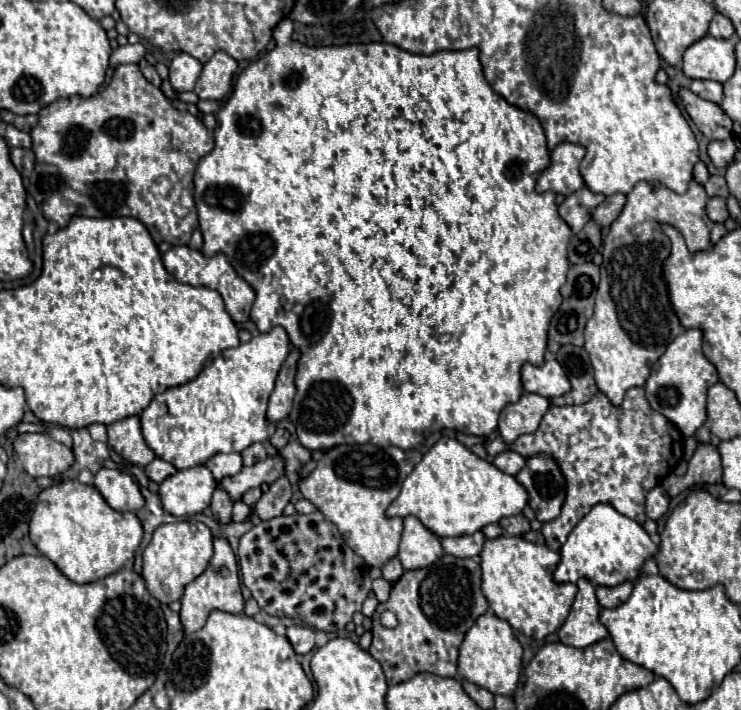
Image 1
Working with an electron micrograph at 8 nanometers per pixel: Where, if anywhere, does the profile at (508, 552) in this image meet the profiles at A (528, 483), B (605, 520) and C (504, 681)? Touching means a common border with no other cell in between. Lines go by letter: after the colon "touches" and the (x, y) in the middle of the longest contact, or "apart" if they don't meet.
A: apart
B: touches (554, 572)
C: touches (503, 619)

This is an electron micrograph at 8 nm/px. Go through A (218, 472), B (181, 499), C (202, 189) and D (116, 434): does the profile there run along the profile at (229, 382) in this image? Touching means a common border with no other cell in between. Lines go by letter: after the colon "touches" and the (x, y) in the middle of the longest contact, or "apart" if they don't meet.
A: touches (221, 452)
B: touches (191, 467)
C: touches (284, 331)
D: touches (144, 438)

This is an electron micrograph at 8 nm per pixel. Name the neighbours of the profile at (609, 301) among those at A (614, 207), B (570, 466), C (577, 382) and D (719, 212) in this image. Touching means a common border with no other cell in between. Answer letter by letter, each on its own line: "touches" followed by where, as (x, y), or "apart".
A: touches (619, 215)
B: touches (623, 397)
C: touches (592, 367)
D: touches (706, 212)

